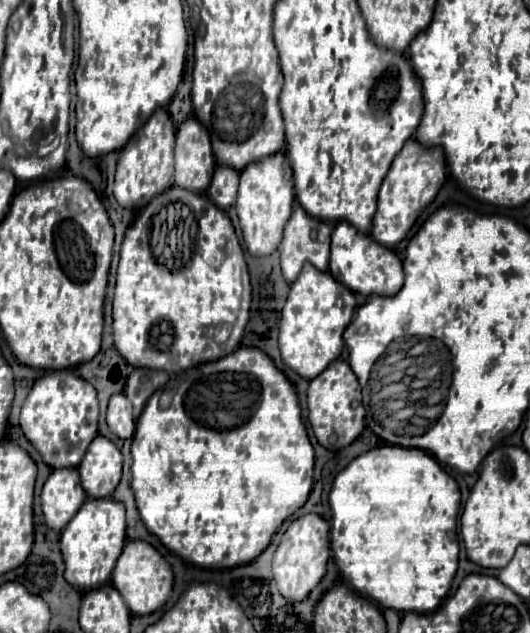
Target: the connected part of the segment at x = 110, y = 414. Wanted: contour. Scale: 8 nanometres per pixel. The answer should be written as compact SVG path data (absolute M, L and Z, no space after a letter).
M117 393L109 401L107 409L107 425L111 433L115 433L119 439L131 439L135 431L135 419L133 419L133 409L125 393Z

